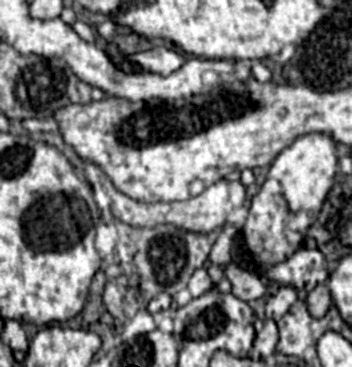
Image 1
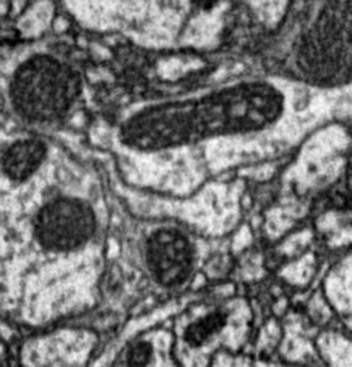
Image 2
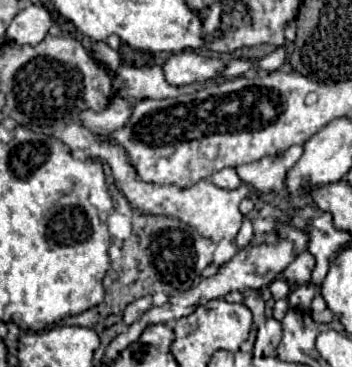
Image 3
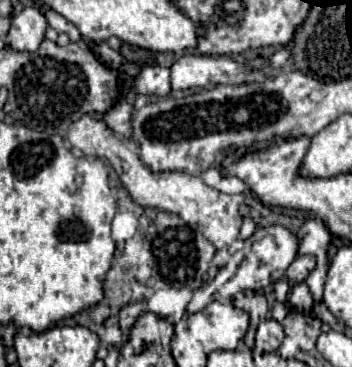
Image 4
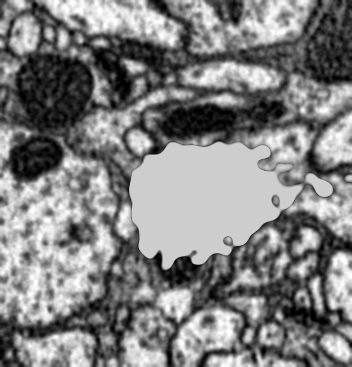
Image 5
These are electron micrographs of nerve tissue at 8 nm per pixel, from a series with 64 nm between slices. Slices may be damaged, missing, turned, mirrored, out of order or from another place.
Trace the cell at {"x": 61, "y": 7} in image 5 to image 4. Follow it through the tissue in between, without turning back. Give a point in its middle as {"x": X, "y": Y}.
{"x": 100, "y": 6}

